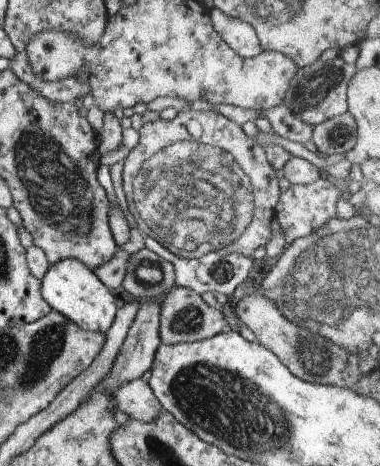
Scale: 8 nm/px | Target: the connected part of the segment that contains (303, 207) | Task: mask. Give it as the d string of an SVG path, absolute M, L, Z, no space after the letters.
M324 175L307 185L290 185L285 192L281 192L274 205L274 217L286 245L298 237L308 236L332 220L336 216L335 203L340 199L340 194L340 190L328 182Z

